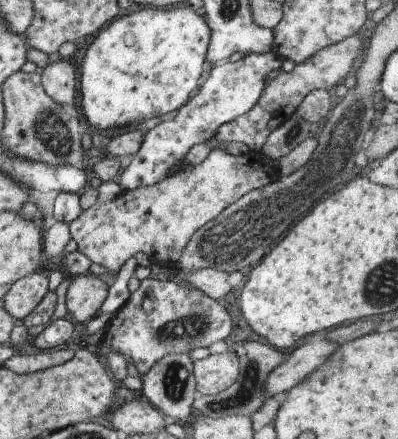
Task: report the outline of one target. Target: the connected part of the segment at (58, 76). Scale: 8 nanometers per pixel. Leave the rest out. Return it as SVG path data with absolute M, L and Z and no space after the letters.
M55 59L47 63L39 72L43 90L55 102L72 106L75 82L73 81L73 66L67 59Z

